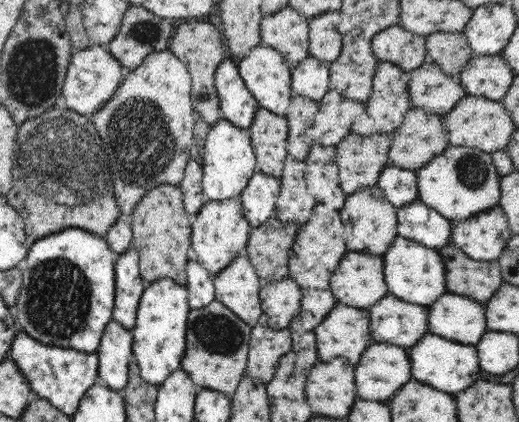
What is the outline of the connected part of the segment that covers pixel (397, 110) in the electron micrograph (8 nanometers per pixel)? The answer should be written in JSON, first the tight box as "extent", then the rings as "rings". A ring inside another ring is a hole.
{"extent":[352,62,412,136],"rings":[[[391,62],[378,64],[375,78],[372,82],[373,92],[366,100],[366,112],[359,115],[352,126],[352,132],[369,136],[379,133],[393,134],[403,124],[405,116],[409,114],[412,106],[412,98],[409,93],[412,72],[406,72],[401,67]]]}

